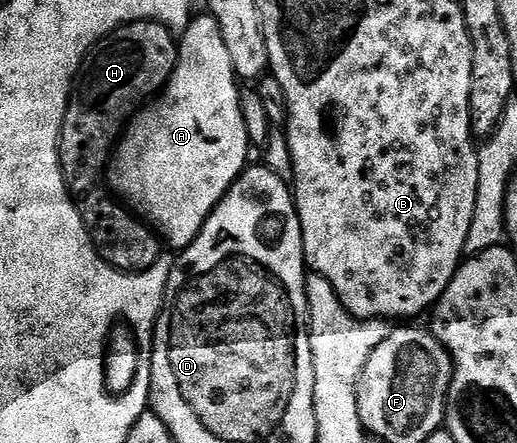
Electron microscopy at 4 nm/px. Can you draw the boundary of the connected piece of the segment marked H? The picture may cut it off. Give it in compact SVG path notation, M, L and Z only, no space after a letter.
M146 21L119 27L86 55L85 62L82 63L81 70L73 81L73 90L69 92L69 104L61 126L59 148L65 184L69 187L69 193L77 204L99 257L103 257L103 261L107 261L120 271L136 273L151 269L151 265L155 265L157 258L163 254L163 243L142 220L126 210L107 190L107 168L115 150L115 144L120 140L129 120L169 82L177 64L178 46L174 32L164 27L162 23Z

